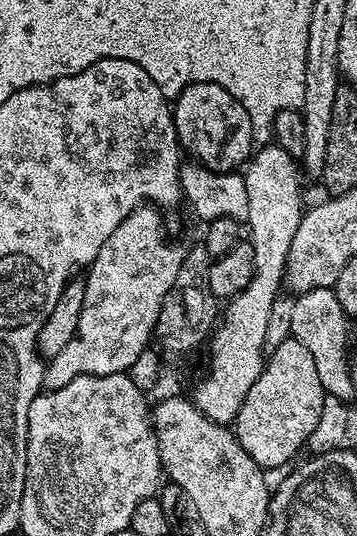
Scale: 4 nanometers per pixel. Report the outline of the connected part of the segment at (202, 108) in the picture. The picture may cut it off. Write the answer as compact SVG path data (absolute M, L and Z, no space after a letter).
M193 83L175 99L172 111L179 145L208 170L233 172L251 155L254 146L251 119L243 104L236 101L222 86Z

